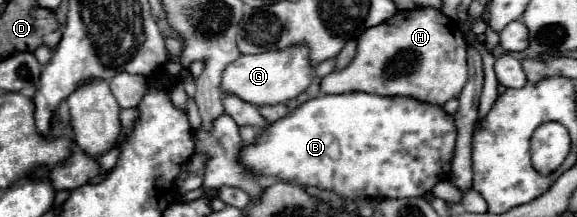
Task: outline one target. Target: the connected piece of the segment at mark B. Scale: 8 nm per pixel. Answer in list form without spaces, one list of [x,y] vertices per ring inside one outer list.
[[[342,93],[342,95],[324,95],[306,101],[304,105],[296,107],[286,119],[278,119],[278,123],[272,123],[268,129],[264,129],[264,135],[256,139],[254,145],[246,145],[242,149],[242,165],[256,175],[274,175],[284,181],[292,181],[298,185],[314,185],[318,189],[330,189],[346,199],[412,199],[422,197],[424,193],[432,191],[438,181],[448,179],[452,157],[454,157],[454,145],[456,145],[456,125],[454,115],[448,115],[442,105],[432,105],[426,101],[418,101],[414,97],[382,97],[372,93]]]

